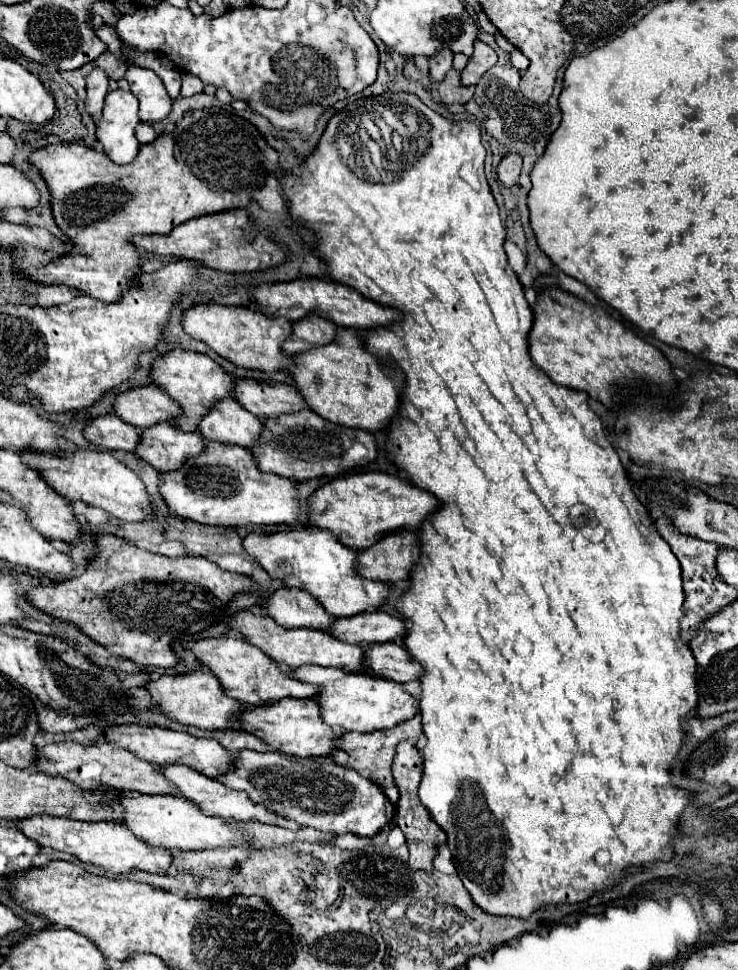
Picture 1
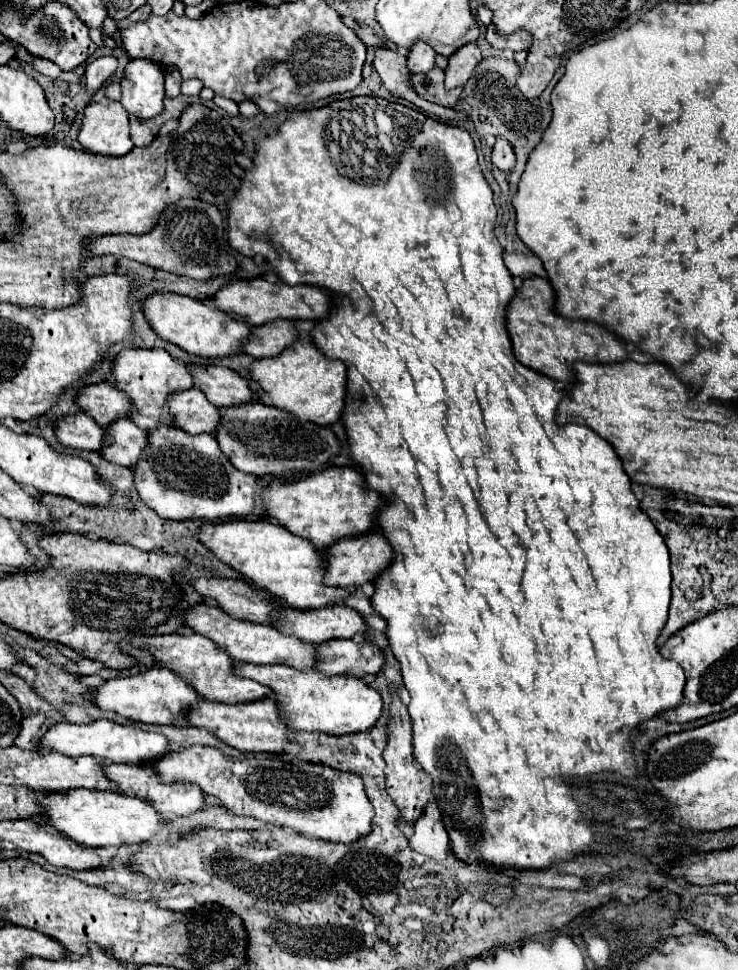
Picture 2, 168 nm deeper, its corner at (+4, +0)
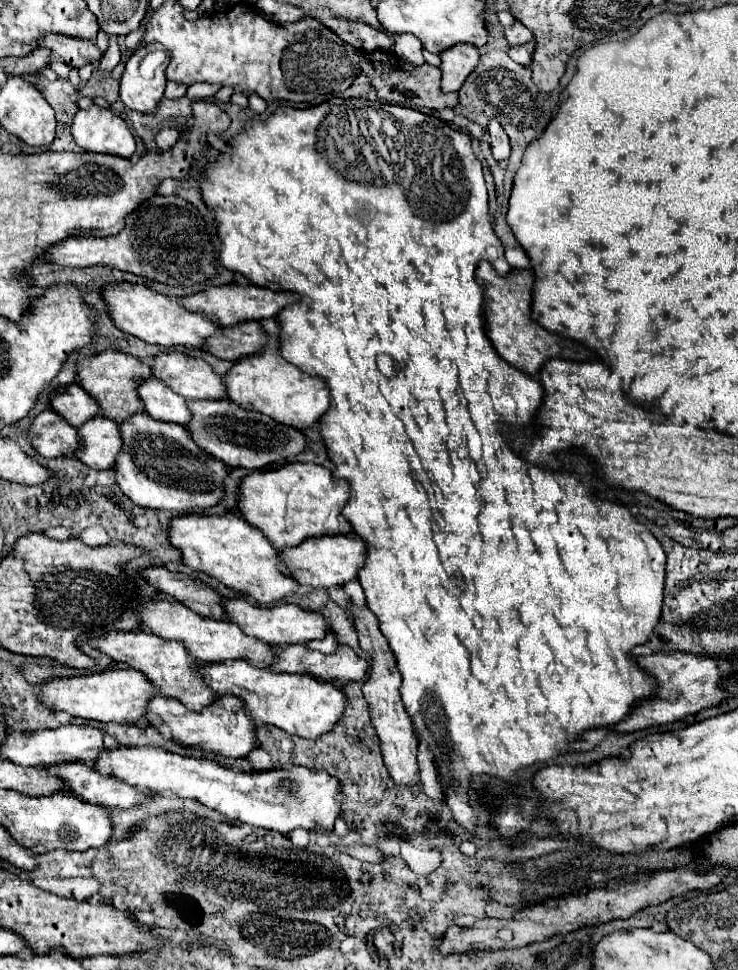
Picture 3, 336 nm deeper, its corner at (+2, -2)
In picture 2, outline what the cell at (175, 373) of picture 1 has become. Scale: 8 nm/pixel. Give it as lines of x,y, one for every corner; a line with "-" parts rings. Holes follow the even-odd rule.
147,348
123,350
115,358
113,374
115,374
117,388
125,390
129,394
129,398
133,400
131,418
143,430
155,430
159,426
177,426
175,418
169,412
167,398
171,394
175,394
175,392
193,388
193,376
191,376
189,364
185,364
183,360
167,354
167,350
161,350
161,348
153,348
153,350
147,350

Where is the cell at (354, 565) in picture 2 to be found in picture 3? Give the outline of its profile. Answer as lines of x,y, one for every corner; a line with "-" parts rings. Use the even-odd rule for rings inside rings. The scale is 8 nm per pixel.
321,536
305,540
305,544
281,550
281,562
293,580
311,588
333,588
343,586
357,576
357,570
365,562
365,544
353,536

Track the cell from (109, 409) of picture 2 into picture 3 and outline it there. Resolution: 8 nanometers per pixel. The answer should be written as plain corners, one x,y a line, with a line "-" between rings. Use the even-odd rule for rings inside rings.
75,382
65,386
61,392
53,394
49,398
49,406
53,412
57,412
63,420
73,424
75,428
99,414
97,402

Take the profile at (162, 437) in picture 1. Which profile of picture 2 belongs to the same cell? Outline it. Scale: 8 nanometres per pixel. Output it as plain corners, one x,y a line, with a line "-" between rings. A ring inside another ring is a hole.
121,418
107,426
107,442
101,448
101,454
113,464
133,468
147,442
149,438
145,430
141,430
131,418

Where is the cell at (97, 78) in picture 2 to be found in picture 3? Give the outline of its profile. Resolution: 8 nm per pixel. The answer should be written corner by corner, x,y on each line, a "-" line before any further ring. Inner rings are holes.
109,36
109,48
103,54
103,58
99,60
99,68
101,70
111,72
119,64
119,60
121,60
121,48
119,48
117,40
119,40
119,36

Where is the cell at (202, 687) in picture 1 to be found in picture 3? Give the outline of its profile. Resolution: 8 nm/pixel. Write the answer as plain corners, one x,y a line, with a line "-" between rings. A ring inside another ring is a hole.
109,668
105,672
95,672
87,676
53,678
49,682
43,682
39,700
51,712
67,712
83,720
131,724
133,720
141,720
145,716
149,700
157,694
157,688
145,676
141,676
141,672
129,668

